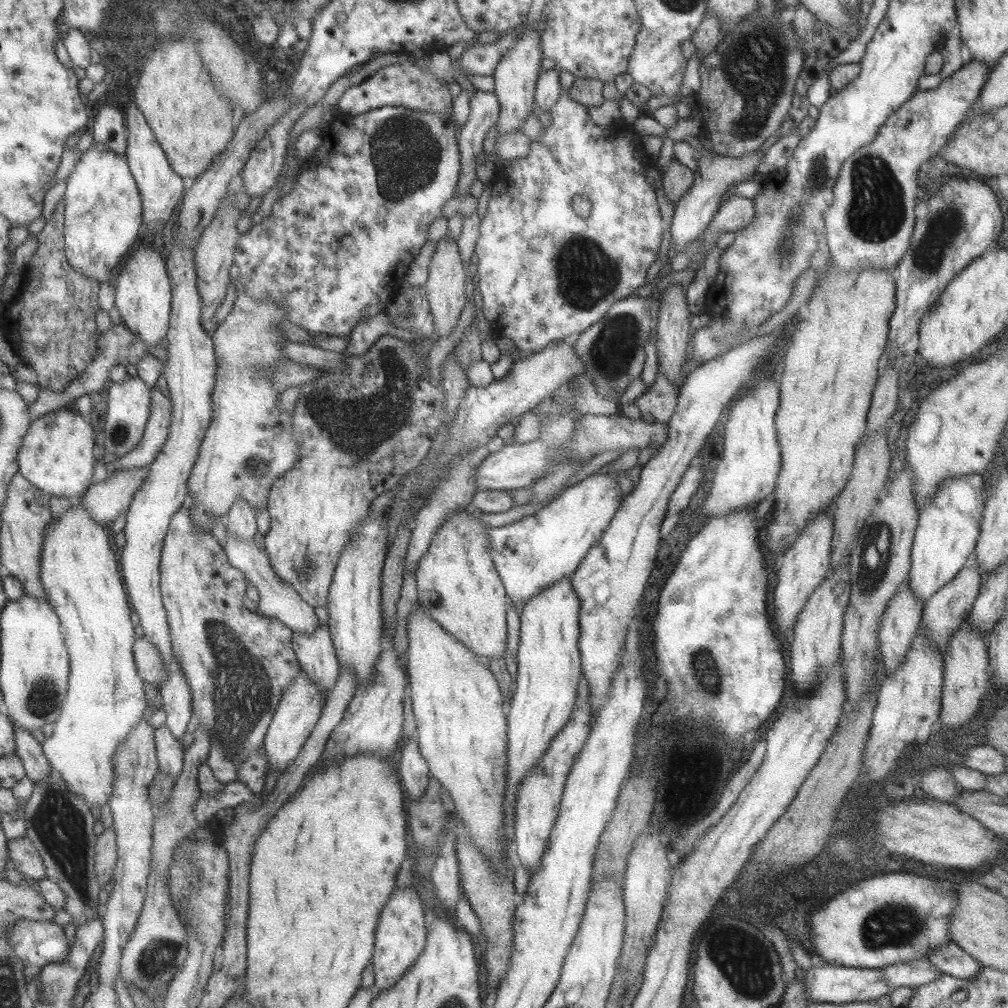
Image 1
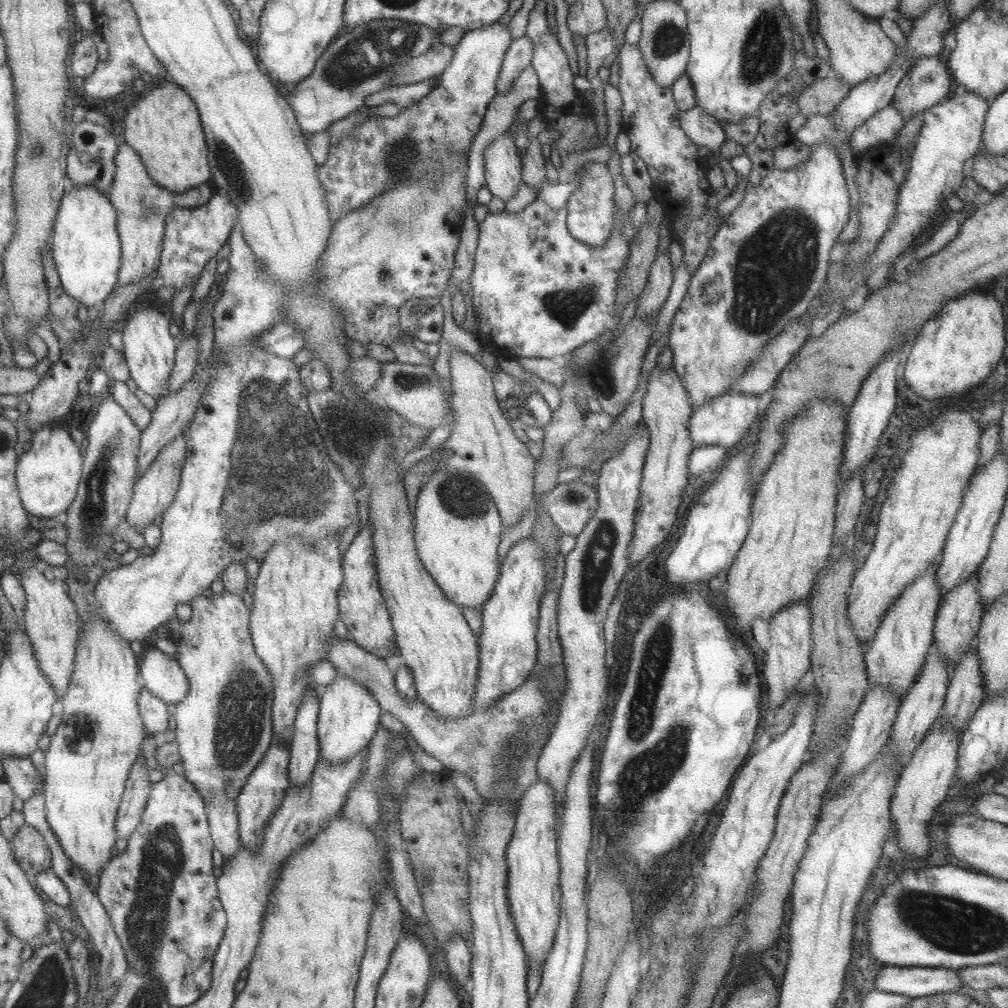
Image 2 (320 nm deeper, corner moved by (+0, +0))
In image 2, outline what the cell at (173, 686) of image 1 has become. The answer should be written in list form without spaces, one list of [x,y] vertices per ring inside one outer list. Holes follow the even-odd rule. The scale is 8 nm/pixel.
[[[168,770],[167,773],[165,772],[165,775],[163,775],[162,780],[152,782],[143,812],[140,815],[139,825],[135,828],[135,831],[131,836],[127,838],[125,850],[117,856],[112,856],[98,875],[99,883],[97,885],[96,896],[97,899],[99,899],[99,903],[103,905],[107,916],[110,918],[114,933],[118,938],[121,948],[123,948],[125,961],[127,962],[128,967],[135,969],[135,971],[146,972],[147,974],[154,976],[154,978],[162,984],[169,1006],[182,1007],[194,1003],[195,1000],[210,987],[213,958],[226,927],[226,914],[222,909],[222,904],[218,900],[216,879],[211,872],[211,851],[214,847],[208,830],[208,821],[206,818],[207,810],[205,809],[205,806],[205,800],[199,796],[199,793],[194,789],[194,786],[191,786],[191,782],[189,782],[183,775]]]

